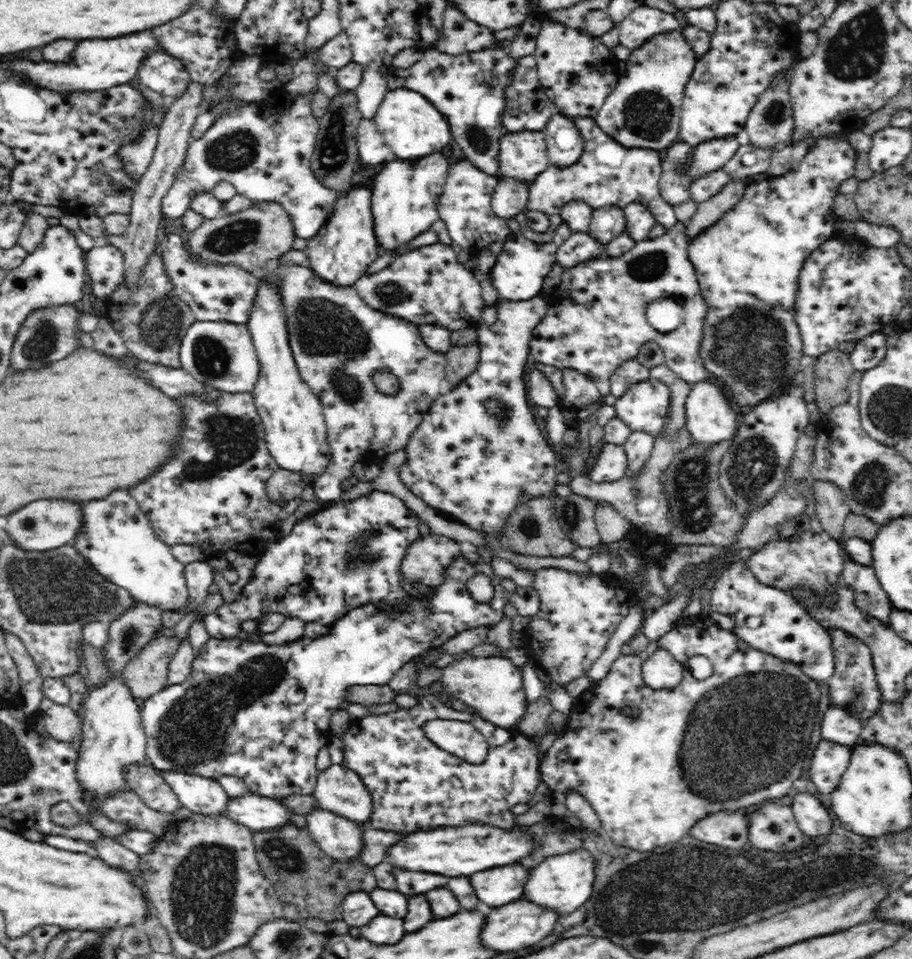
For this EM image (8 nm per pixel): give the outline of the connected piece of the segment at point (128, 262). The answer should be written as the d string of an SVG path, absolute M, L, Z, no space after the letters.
M191 81L187 94L175 102L169 102L168 114L161 120L161 129L157 138L157 145L152 160L146 172L140 176L136 184L136 192L132 196L132 210L130 214L130 224L127 228L127 235L112 235L103 233L104 243L117 246L124 253L124 265L126 265L124 278L128 285L133 285L137 281L137 276L149 257L150 253L156 250L156 243L160 238L160 222L162 222L162 199L174 182L175 174L182 166L187 146L192 142L189 136L190 129L195 123L196 117L202 113L200 110L202 100L202 90L206 86L200 86Z

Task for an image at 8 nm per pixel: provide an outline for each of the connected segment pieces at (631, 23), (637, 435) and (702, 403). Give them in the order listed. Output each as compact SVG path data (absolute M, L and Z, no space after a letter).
M646 4L633 8L616 26L619 44L630 49L638 48L654 34L681 28L674 14Z
M631 432L631 436L621 446L626 457L625 478L636 478L644 470L644 464L652 456L654 439L642 432Z
M710 380L693 384L686 398L685 413L688 418L688 430L692 432L696 442L702 442L700 446L714 446L722 441L731 441L736 435L740 412L732 407L730 399L722 391L722 385L714 384Z

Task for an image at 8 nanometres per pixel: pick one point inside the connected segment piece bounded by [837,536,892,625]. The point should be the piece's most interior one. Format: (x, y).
(871, 598)

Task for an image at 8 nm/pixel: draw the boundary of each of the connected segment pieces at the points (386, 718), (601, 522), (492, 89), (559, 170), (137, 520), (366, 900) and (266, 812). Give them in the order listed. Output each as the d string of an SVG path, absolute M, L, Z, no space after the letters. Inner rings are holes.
M444 694L422 695L418 699L418 702L410 708L398 708L396 711L383 715L369 715L362 717L359 720L353 720L348 732L341 736L345 750L343 764L346 765L347 768L350 768L351 771L358 773L362 778L363 784L367 787L368 791L371 792L374 813L371 814L368 824L375 829L384 830L385 832L405 832L408 834L416 833L418 830L424 830L424 832L426 832L426 830L432 830L432 828L436 828L436 826L465 826L466 823L474 822L490 823L496 827L502 827L503 830L509 831L510 827L513 827L515 818L515 816L510 813L510 806L514 806L514 804L527 804L538 790L539 783L542 782L540 780L542 777L541 772L539 771L539 765L540 762L542 762L543 757L540 755L537 743L532 738L528 738L518 731L516 727L513 730L497 727L495 724L484 720L477 713L472 712L470 709L466 709L461 705L455 704L443 695ZM434 719L460 720L462 722L472 723L486 737L489 744L487 756L482 761L482 764L470 766L464 759L442 750L434 741L431 741L430 738L428 738L428 735L424 734L422 726L424 726L426 722Z
M598 503L594 509L594 522L601 536L601 542L608 544L624 540L630 534L631 524L609 504Z
M505 45L501 49L492 46L482 49L480 52L466 52L458 56L430 49L423 51L422 60L411 65L410 68L393 69L387 80L387 85L389 90L406 88L426 96L426 99L430 100L443 115L446 115L451 135L460 144L465 158L482 172L498 177L499 160L496 158L496 152L486 150L486 134L506 134L508 131L503 122L500 122L500 112L505 108L505 90L509 80L512 79L514 70L516 70L516 62L517 60L507 57Z
M574 117L574 123L583 138L583 153L570 166L560 167L550 164L533 180L529 186L529 198L525 210L515 216L522 235L537 243L550 242L555 230L563 223L559 215L560 207L571 200L582 200L594 209L606 205L618 205L624 208L632 201L642 201L650 207L650 211L656 217L656 222L664 230L668 231L679 224L674 205L666 202L660 194L662 158L657 150L626 148L602 132L597 127L595 119ZM529 210L540 210L548 215L550 222L547 231L538 233L526 227L525 214Z
M116 490L104 500L84 502L82 512L82 528L73 544L96 572L125 588L136 601L161 608L162 612L192 612L190 606L196 601L186 584L185 565L172 554L170 545L156 535L146 513L128 492Z
M354 891L345 896L342 902L343 921L351 927L361 927L378 917L378 908L370 893Z
M251 793L232 799L227 805L227 817L254 832L272 831L292 825L295 813L280 799L270 799Z

